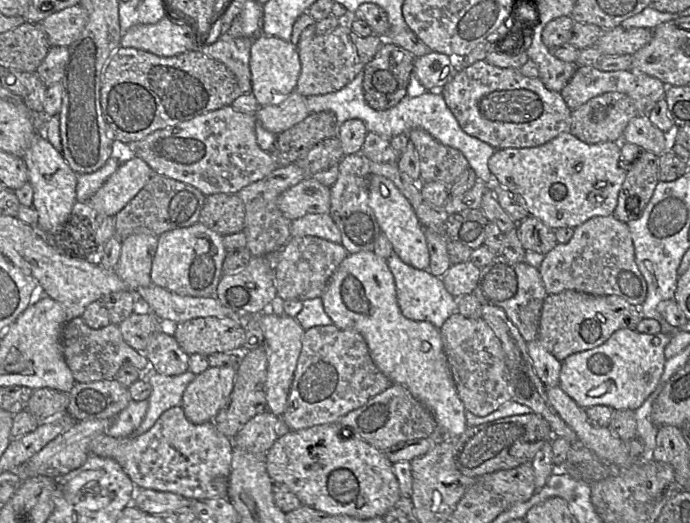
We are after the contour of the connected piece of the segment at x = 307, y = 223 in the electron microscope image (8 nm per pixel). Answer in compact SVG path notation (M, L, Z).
M329 213L307 214L290 223L291 237L314 236L340 244L341 233Z

